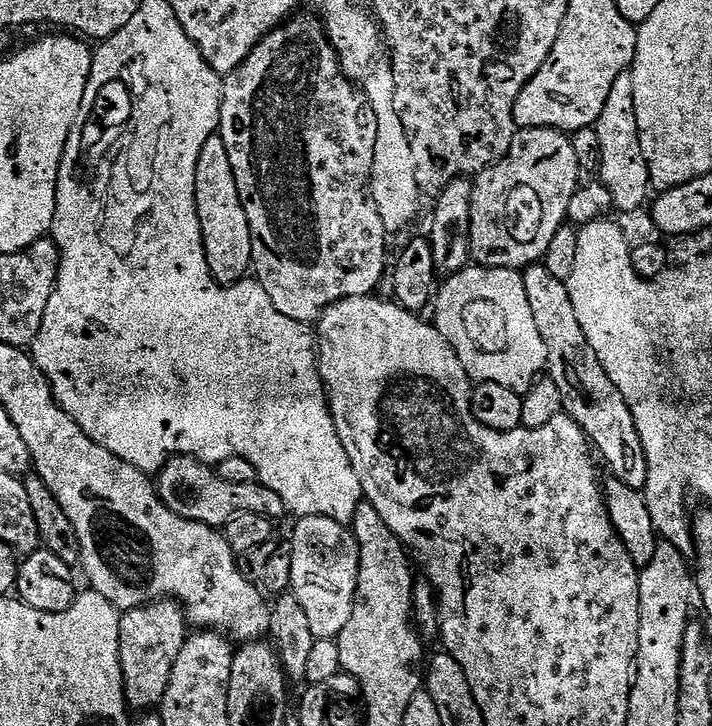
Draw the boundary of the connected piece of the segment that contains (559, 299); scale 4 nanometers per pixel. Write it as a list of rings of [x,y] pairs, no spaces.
[[[543,263],[523,269],[522,275],[526,302],[530,302],[534,326],[538,326],[538,334],[542,338],[546,376],[561,395],[563,411],[574,418],[574,422],[578,422],[580,429],[588,436],[602,464],[604,459],[605,466],[612,471],[611,479],[622,482],[622,486],[630,486],[630,490],[643,493],[648,477],[648,455],[642,446],[634,414],[630,414],[630,406],[626,406],[622,394],[618,394],[618,386],[610,382],[610,374],[602,370],[598,354],[594,354],[586,334],[582,332],[578,314],[574,314],[574,302],[570,302],[567,283],[554,278]]]

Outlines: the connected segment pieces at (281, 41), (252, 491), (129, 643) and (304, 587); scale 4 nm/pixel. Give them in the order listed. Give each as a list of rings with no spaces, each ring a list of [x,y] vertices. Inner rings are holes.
[[[296,14],[284,21],[279,28],[250,50],[248,57],[234,71],[223,77],[224,93],[220,107],[220,126],[218,135],[226,142],[226,154],[230,157],[230,170],[234,174],[234,182],[238,182],[238,198],[242,202],[242,210],[246,210],[246,222],[250,222],[250,238],[252,239],[252,268],[255,279],[266,290],[270,302],[274,302],[274,310],[278,314],[286,314],[286,318],[294,318],[299,324],[315,325],[320,315],[331,304],[355,296],[370,296],[377,291],[380,279],[385,279],[384,255],[388,252],[386,229],[382,222],[382,214],[378,214],[378,206],[372,197],[372,163],[374,162],[374,146],[378,138],[378,118],[374,118],[374,110],[366,107],[365,97],[361,89],[345,76],[340,69],[340,58],[328,40],[324,25],[312,14]]]
[[[176,456],[167,460],[154,480],[160,501],[174,514],[188,521],[222,528],[234,513],[262,514],[271,520],[285,517],[284,503],[272,490],[259,482],[230,483],[222,479],[215,469],[192,456]]]
[[[165,598],[154,604],[131,608],[120,618],[120,665],[124,679],[124,698],[129,709],[152,710],[166,694],[174,662],[186,639],[186,617],[179,605]]]
[[[310,515],[295,521],[296,529],[290,536],[292,546],[291,595],[298,598],[302,610],[310,622],[310,630],[318,640],[335,640],[342,626],[350,622],[350,610],[354,610],[354,594],[358,586],[358,552],[356,540],[345,525],[334,522],[324,515]]]

